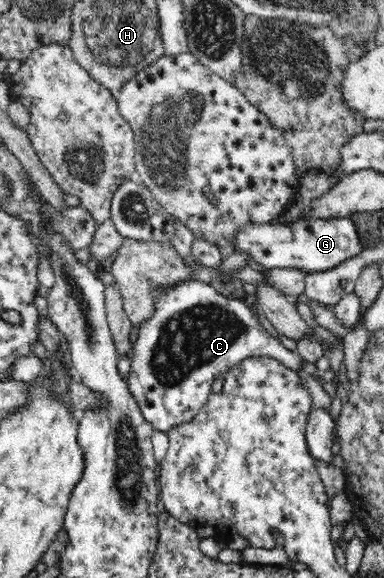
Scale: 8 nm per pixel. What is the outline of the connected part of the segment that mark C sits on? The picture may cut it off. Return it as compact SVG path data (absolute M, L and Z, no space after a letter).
M190 279L173 288L159 293L155 301L154 317L142 323L137 329L138 339L134 346L130 375L127 387L136 400L142 416L152 424L156 431L167 433L176 425L190 421L204 407L208 395L212 392L214 379L222 377L226 369L246 359L246 357L273 357L281 361L288 369L298 373L303 369L304 361L291 350L278 342L278 338L268 334L260 325L254 311L237 298L229 299L215 290L214 284L198 279Z

